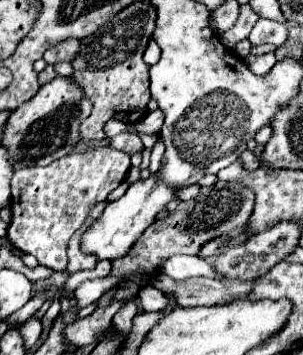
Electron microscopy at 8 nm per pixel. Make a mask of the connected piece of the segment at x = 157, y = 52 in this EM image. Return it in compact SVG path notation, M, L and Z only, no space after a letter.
M151 39L151 43L147 45L149 49L145 49L145 55L143 55L143 59L145 59L145 63L147 65L155 65L157 61L159 61L159 57L161 57L161 49L157 47L157 43Z

